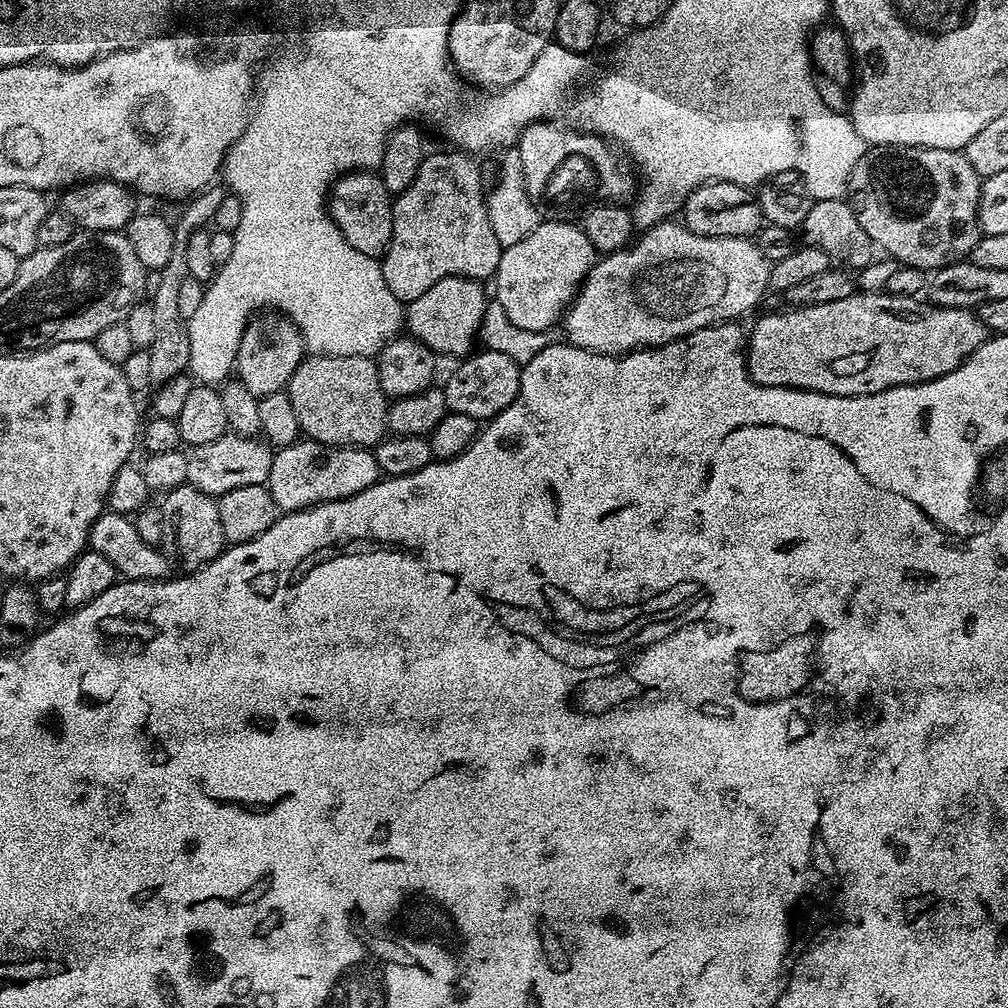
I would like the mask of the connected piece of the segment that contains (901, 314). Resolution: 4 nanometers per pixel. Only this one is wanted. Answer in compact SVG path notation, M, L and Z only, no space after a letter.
M857 290L850 298L822 302L822 306L788 306L785 312L760 316L746 336L748 377L762 386L797 388L803 392L821 392L831 396L869 396L887 388L930 382L950 374L978 346L989 339L988 327L970 308L939 308L921 302L915 296L888 291Z

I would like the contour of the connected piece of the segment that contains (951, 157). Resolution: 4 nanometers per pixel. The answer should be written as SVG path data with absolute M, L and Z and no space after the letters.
M872 146L858 158L858 166L848 179L848 192L850 193L850 203L858 222L862 222L862 230L870 234L873 245L880 248L881 253L887 254L897 260L900 265L906 267L916 267L923 270L935 270L944 268L948 264L959 264L965 258L971 257L974 246L981 238L980 223L976 215L978 214L978 202L980 201L980 185L982 177L966 162L963 151L960 150L938 150L937 148L901 148L899 146Z

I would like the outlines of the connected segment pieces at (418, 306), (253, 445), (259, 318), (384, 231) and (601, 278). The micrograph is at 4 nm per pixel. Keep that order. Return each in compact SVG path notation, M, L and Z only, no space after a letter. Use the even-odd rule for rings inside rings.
M451 276L434 282L426 294L407 301L406 332L414 340L421 340L431 352L463 358L473 351L480 335L480 325L489 301L484 298L485 285L468 276Z
M229 430L222 438L195 445L188 452L186 478L188 483L198 490L202 490L208 496L219 498L230 490L238 490L238 486L267 484L272 454L273 449L263 439L255 436L237 436Z
M256 314L244 327L242 342L236 351L235 375L250 390L250 394L262 397L283 392L288 387L294 370L306 355L304 339L292 321L283 314ZM272 315L272 316L268 316Z
M375 171L346 172L337 178L329 191L328 214L354 251L365 258L380 258L392 237L393 199L393 193L386 190Z
M680 222L653 224L635 237L634 242L616 252L601 255L585 277L578 293L562 317L567 343L606 356L619 356L637 348L668 344L694 334L712 324L735 321L748 312L769 291L770 261L748 238L710 238L699 236Z

